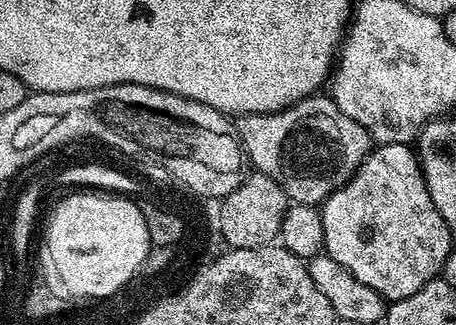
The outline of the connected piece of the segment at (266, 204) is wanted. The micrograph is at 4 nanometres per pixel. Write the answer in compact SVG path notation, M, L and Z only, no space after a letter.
M256 172L242 177L234 190L222 199L220 227L223 240L234 250L250 250L276 243L281 237L281 225L291 200L286 196L285 189L266 174Z

